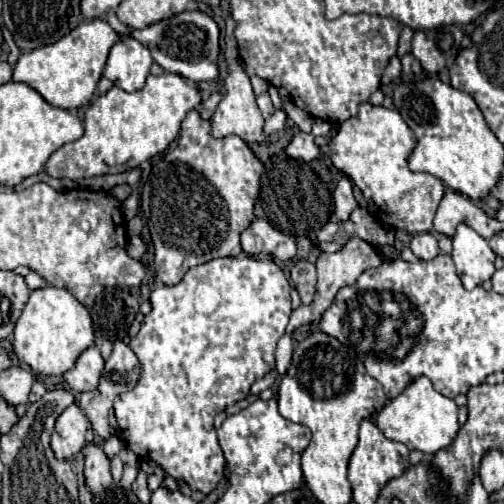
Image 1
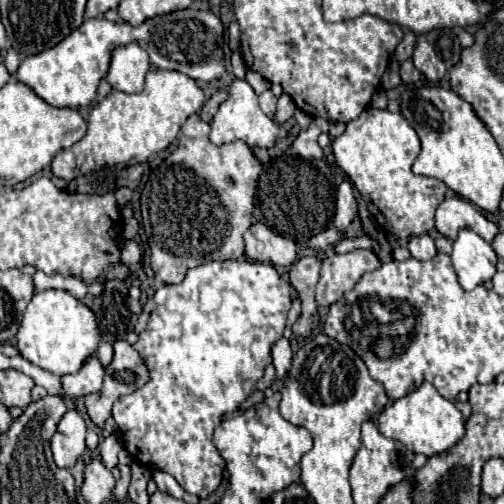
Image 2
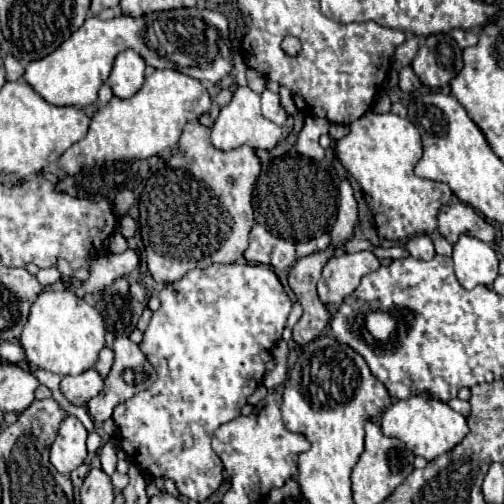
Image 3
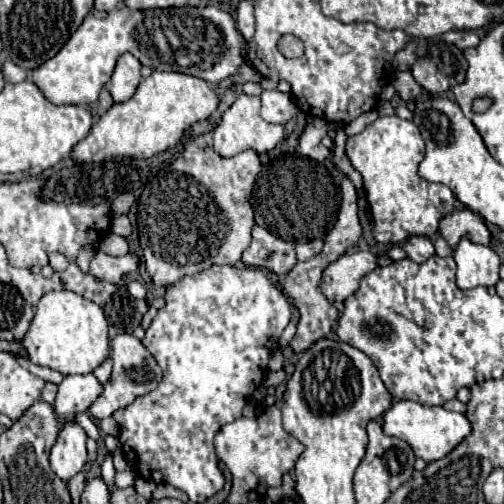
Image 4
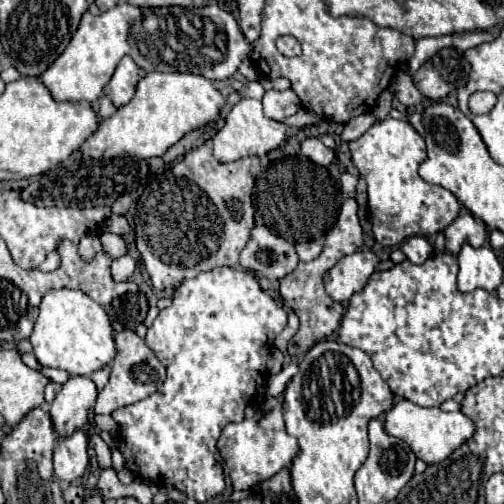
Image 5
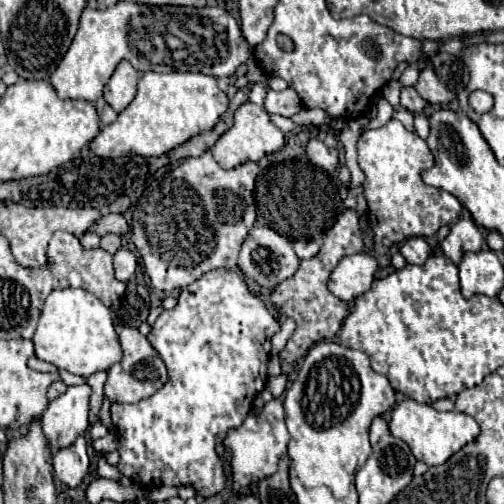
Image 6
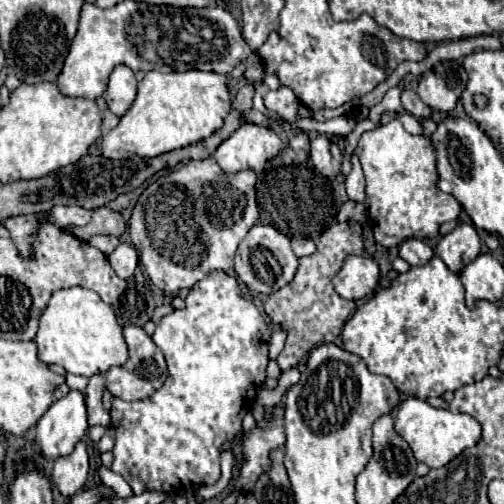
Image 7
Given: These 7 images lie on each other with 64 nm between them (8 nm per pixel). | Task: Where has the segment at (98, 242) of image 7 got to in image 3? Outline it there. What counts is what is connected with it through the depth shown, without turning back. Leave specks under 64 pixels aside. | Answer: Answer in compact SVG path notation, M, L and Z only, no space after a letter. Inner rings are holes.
M118 232L114 234L114 238L108 238L106 246L108 246L108 250L110 250L112 254L120 254L120 252L124 252L124 250L128 248L126 238L122 238L122 234L118 234Z

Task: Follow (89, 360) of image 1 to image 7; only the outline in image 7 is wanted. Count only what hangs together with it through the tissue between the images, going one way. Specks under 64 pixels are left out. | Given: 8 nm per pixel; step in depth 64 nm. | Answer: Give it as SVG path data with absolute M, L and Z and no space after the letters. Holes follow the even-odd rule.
M70 390L64 398L56 400L44 416L38 420L34 430L36 452L42 456L68 456L74 446L82 440L88 428L88 414L84 392Z

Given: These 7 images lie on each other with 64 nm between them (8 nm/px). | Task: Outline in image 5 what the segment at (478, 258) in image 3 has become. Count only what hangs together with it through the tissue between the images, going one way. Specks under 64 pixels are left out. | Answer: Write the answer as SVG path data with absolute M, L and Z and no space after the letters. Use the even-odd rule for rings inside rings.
M464 244L458 252L458 290L470 292L474 288L484 288L488 292L502 284L502 264L490 246L472 248Z

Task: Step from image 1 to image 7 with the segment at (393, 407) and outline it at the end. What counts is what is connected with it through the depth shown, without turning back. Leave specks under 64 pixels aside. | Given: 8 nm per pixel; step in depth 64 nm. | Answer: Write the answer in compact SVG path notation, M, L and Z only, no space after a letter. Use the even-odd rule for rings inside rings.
M406 398L394 416L394 430L400 434L412 448L418 462L424 462L430 468L442 468L452 458L456 458L464 448L474 446L480 440L480 424L468 414L454 414L450 410L432 408L428 402L418 398Z

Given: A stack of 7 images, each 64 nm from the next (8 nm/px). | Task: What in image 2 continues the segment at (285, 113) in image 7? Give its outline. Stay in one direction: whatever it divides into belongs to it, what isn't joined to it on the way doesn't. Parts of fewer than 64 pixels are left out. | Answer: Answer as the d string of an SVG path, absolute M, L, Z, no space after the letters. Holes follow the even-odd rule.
M266 90L266 92L260 94L258 100L260 100L260 108L262 108L262 112L264 112L268 118L272 118L274 112L276 112L276 96L274 96L270 90Z

